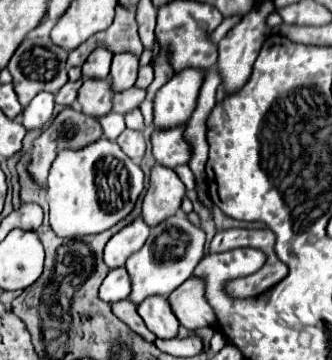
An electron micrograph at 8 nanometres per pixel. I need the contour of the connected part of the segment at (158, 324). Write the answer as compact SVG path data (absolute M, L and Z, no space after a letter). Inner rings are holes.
M148 297L140 307L138 315L144 319L146 327L160 339L174 339L178 335L178 319L174 317L168 299Z

